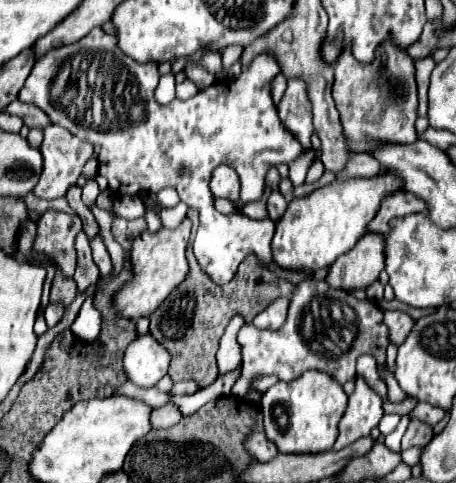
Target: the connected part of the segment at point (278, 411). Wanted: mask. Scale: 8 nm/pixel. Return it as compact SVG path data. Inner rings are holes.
M306 371L290 383L278 381L262 393L260 399L266 435L270 441L280 445L282 453L322 453L332 449L346 405L346 391L332 375L324 371Z

